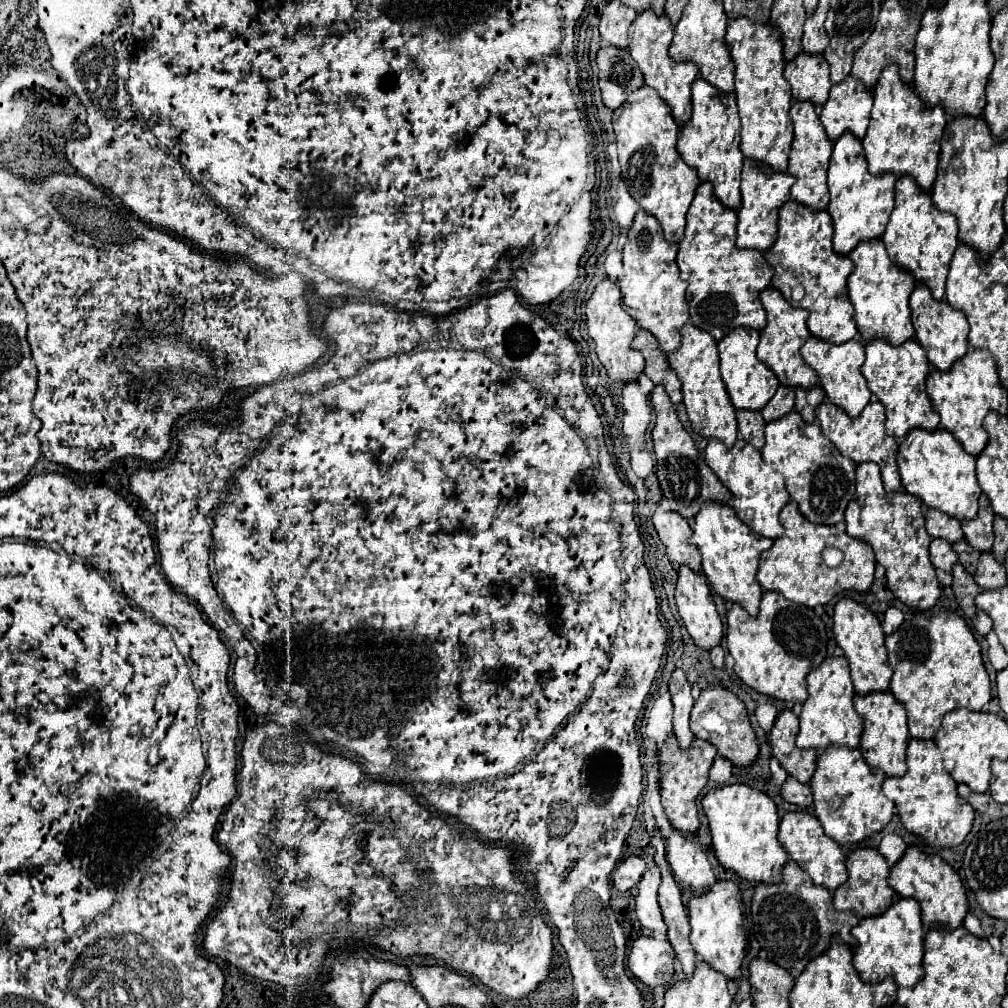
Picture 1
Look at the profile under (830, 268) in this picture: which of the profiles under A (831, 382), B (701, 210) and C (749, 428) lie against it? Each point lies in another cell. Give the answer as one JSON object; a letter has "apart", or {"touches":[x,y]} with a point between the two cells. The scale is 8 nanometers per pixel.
{"A":{"touches":[832,342]},"B":{"touches":[770,266]},"C":"apart"}

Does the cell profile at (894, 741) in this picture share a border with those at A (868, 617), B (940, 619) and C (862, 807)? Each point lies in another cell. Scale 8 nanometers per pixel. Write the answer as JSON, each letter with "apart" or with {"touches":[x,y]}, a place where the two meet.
{"A":{"touches":[872,692]},"B":{"touches":[904,710]},"C":{"touches":[870,763]}}

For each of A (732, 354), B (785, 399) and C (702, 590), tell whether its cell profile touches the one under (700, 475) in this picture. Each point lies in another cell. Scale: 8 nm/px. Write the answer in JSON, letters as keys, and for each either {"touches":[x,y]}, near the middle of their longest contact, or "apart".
{"A":"apart","B":"apart","C":"apart"}

